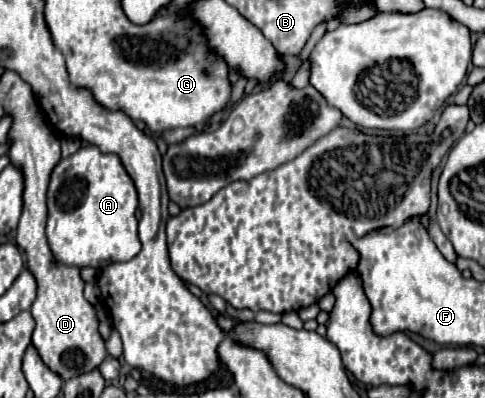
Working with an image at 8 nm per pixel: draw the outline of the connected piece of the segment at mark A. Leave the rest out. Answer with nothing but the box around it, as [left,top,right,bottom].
[46,144,140,270]

